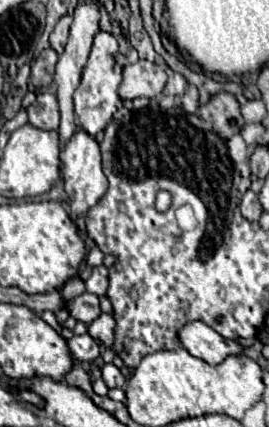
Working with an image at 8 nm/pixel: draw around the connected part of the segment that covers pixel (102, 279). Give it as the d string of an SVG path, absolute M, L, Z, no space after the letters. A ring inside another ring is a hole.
M96 266L92 268L92 276L86 280L86 292L104 296L108 290L108 270L106 266Z

